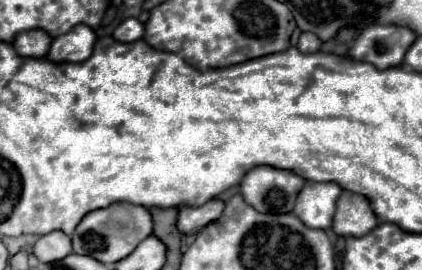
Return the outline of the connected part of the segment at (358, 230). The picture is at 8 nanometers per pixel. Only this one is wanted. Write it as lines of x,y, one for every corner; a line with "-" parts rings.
343,191
337,199
337,211
335,211
335,223
333,231
339,237
361,237
373,231
377,227
377,217
369,209
369,203
355,193

